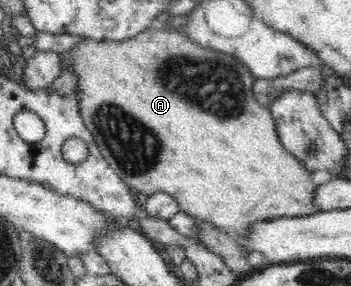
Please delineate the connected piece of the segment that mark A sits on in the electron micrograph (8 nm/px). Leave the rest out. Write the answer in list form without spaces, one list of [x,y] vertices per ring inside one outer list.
[[[155,24],[145,29],[136,37],[124,41],[96,41],[92,38],[82,38],[79,44],[71,50],[59,54],[61,71],[64,65],[69,65],[77,75],[77,91],[79,112],[85,126],[94,136],[96,146],[102,157],[110,164],[110,168],[120,176],[135,193],[142,192],[152,195],[156,192],[169,193],[179,204],[180,212],[192,216],[196,220],[208,221],[222,231],[233,231],[234,235],[243,237],[249,232],[249,225],[256,221],[270,221],[278,217],[310,217],[320,210],[314,206],[314,193],[318,186],[314,184],[312,174],[282,146],[278,131],[275,128],[273,115],[267,107],[261,106],[254,96],[254,76],[238,58],[226,53],[206,48],[186,36],[184,30],[164,29]]]

